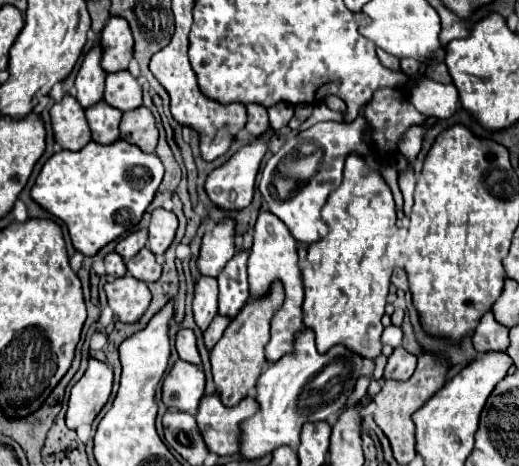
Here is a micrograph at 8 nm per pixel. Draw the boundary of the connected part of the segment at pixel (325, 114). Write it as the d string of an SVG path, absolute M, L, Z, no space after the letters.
M318 103L316 107L314 107L314 113L312 113L312 117L299 127L298 132L306 130L306 127L310 127L310 125L314 125L314 123L318 123L318 121L342 121L346 117L346 113L342 113L342 111L332 111L332 109L328 109L324 103Z

